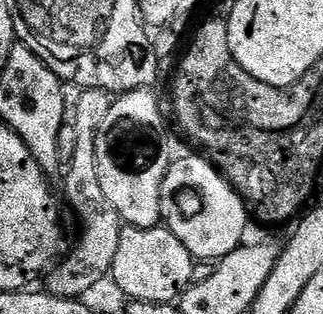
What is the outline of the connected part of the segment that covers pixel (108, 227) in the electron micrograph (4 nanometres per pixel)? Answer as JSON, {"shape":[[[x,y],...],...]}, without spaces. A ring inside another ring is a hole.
{"shape":[[[87,88],[80,95],[77,105],[74,108],[72,105],[71,108],[71,123],[75,130],[75,154],[63,172],[63,200],[68,207],[69,204],[73,207],[74,214],[81,219],[81,237],[73,249],[68,249],[69,257],[67,252],[64,259],[48,273],[48,291],[62,298],[84,297],[84,292],[91,291],[104,276],[106,279],[112,273],[123,227],[121,215],[115,210],[115,206],[111,206],[111,202],[107,202],[107,194],[103,194],[103,186],[99,186],[97,135],[99,126],[103,126],[103,118],[107,118],[107,110],[111,110],[114,97],[103,88]]]}

